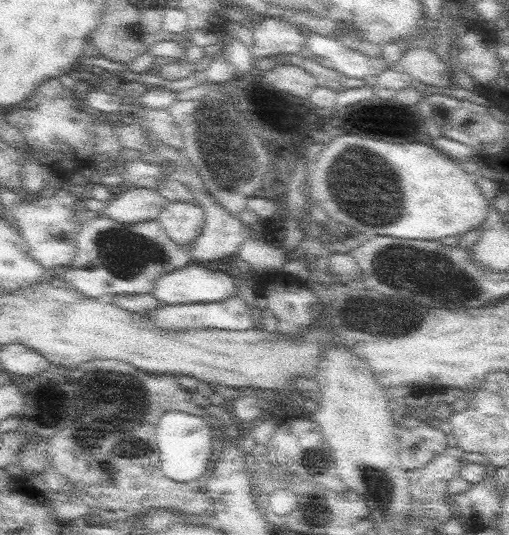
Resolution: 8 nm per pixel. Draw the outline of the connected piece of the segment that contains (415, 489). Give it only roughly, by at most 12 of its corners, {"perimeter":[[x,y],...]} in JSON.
{"perimeter":[[459,445],[409,470],[411,501],[449,499],[466,464]]}

